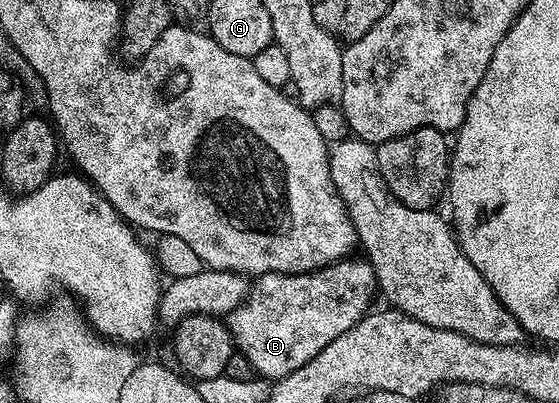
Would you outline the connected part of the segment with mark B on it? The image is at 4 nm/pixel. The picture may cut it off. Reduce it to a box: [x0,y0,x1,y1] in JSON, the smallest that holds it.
[226,257,377,381]

